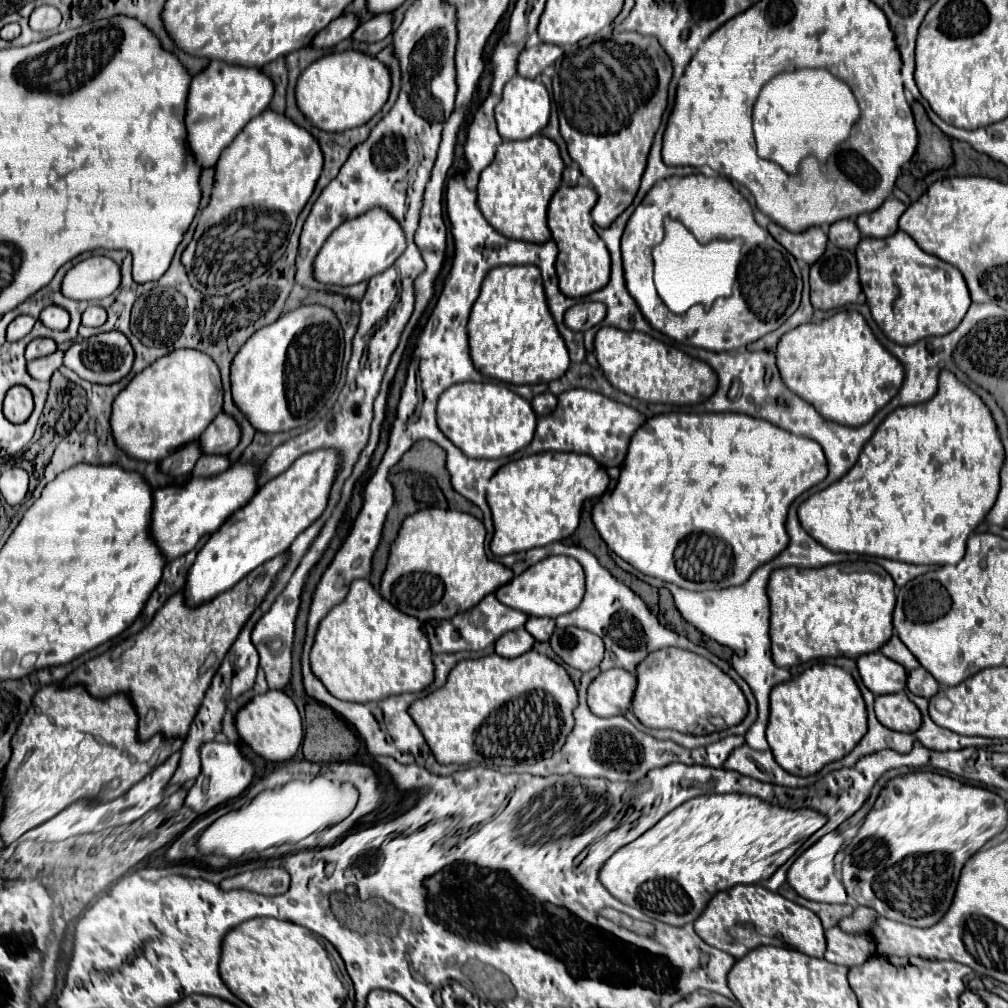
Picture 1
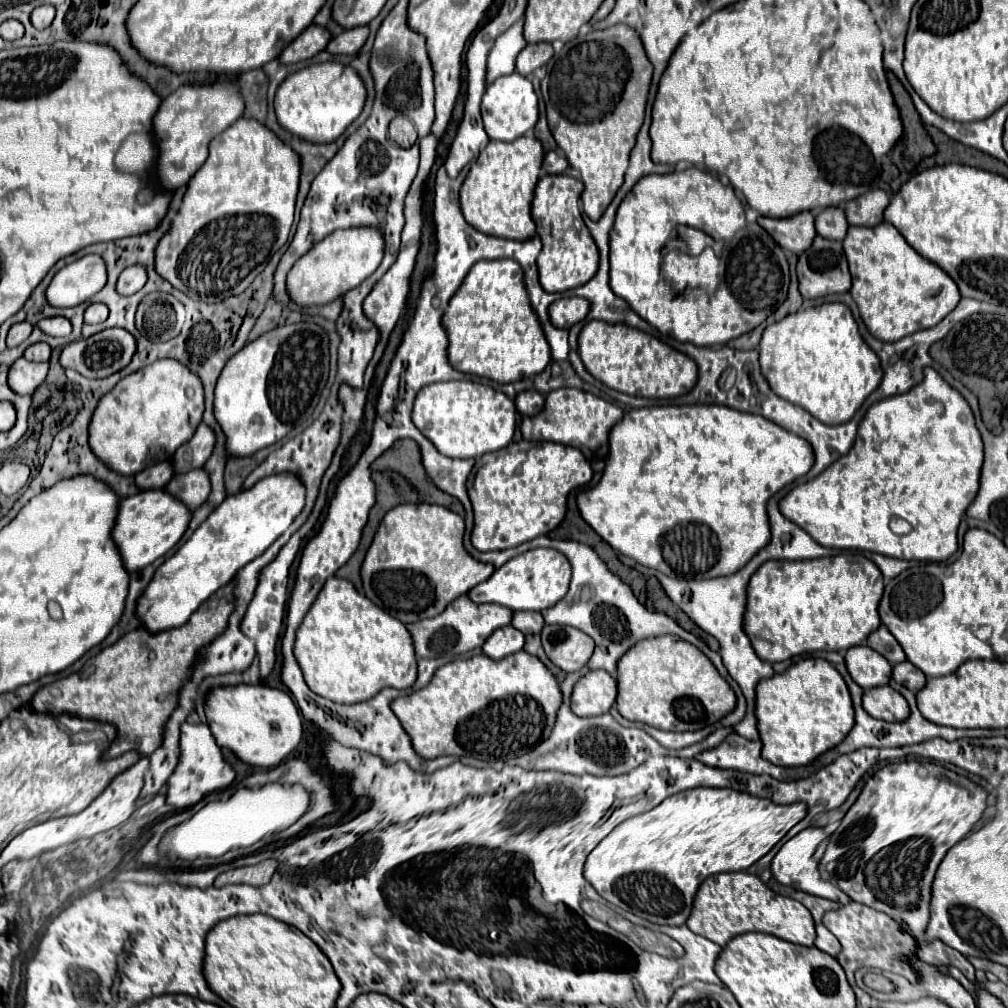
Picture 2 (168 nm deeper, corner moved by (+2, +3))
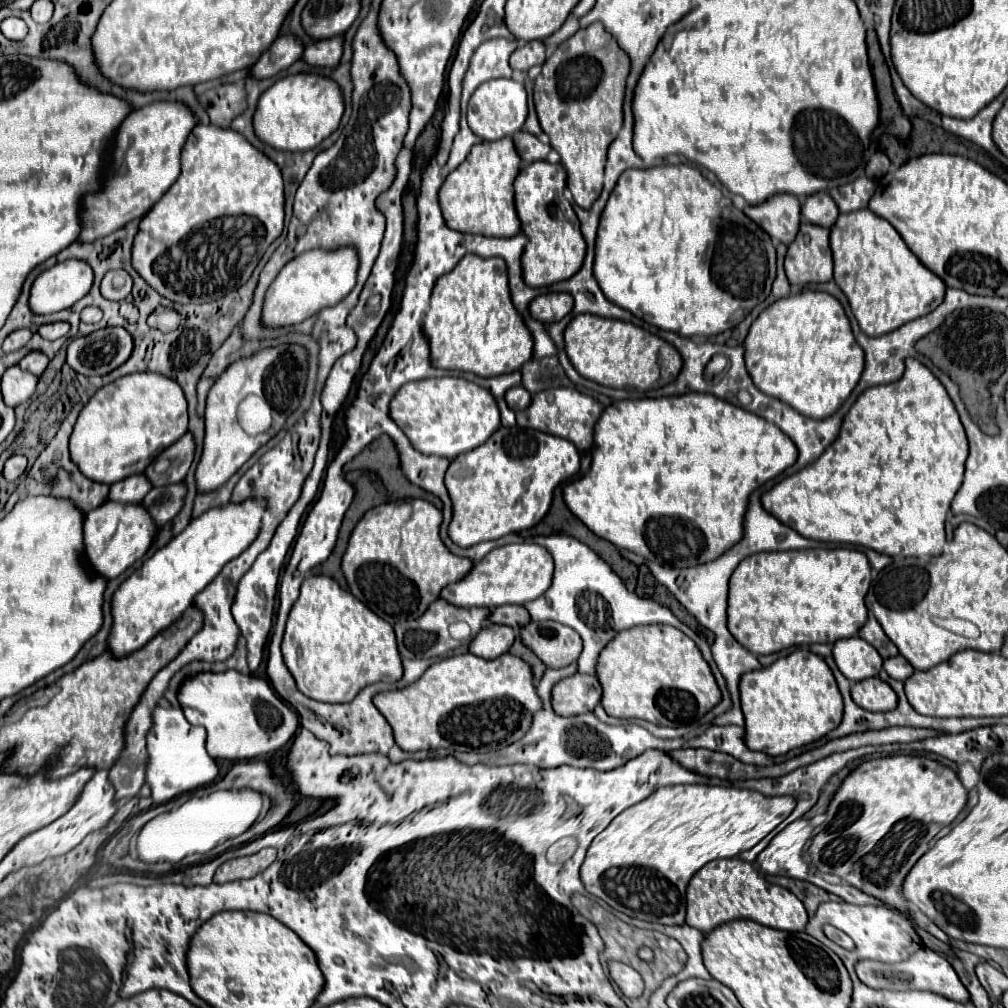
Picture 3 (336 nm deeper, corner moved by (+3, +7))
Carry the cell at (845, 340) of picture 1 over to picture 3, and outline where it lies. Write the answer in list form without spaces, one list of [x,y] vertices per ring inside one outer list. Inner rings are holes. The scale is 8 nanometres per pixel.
[[[804,291],[798,295],[778,299],[752,323],[744,347],[746,367],[756,387],[766,395],[786,401],[806,417],[824,419],[836,413],[858,385],[860,373],[864,373],[864,351],[860,349],[860,345],[856,345],[844,307],[830,293]]]

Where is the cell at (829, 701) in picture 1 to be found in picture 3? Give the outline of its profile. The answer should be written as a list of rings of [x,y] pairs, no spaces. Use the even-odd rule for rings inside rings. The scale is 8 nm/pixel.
[[[794,651],[758,671],[744,673],[740,699],[746,719],[746,745],[752,751],[778,757],[822,739],[840,725],[844,703],[826,661],[810,651]]]

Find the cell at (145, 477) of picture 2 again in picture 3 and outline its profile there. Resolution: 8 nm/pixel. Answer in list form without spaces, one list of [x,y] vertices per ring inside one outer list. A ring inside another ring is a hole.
[[[144,473],[140,475],[132,475],[126,477],[124,481],[118,481],[110,487],[110,501],[118,501],[118,503],[138,503],[146,497],[146,493],[152,489],[152,483],[148,481],[148,477],[144,477]]]

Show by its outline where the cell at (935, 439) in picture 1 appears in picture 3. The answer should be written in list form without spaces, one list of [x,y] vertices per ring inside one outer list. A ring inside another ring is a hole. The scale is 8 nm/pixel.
[[[906,359],[906,371],[900,381],[888,383],[888,385],[878,385],[866,389],[858,401],[852,405],[848,415],[842,421],[842,429],[838,439],[814,461],[810,463],[804,471],[798,471],[786,479],[782,479],[776,487],[772,487],[768,493],[762,495],[762,505],[768,513],[772,513],[776,519],[782,523],[790,525],[796,529],[800,535],[816,541],[832,541],[832,543],[852,543],[852,545],[864,545],[868,549],[874,549],[884,555],[904,555],[904,557],[924,557],[924,555],[940,555],[942,547],[946,543],[946,517],[950,511],[952,497],[958,493],[962,479],[964,479],[964,461],[968,459],[968,437],[964,431],[964,425],[960,421],[960,415],[956,413],[956,407],[952,399],[948,397],[944,385],[932,375],[928,367],[924,367],[916,359]]]

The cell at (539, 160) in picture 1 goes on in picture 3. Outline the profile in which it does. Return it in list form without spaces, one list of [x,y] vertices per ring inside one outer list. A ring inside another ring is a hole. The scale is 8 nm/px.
[[[510,137],[474,145],[466,161],[458,169],[454,169],[440,187],[440,207],[444,211],[446,225],[456,231],[490,237],[514,237],[516,233],[520,233],[520,219],[516,219],[512,189],[512,183],[516,181],[520,169],[522,161]]]

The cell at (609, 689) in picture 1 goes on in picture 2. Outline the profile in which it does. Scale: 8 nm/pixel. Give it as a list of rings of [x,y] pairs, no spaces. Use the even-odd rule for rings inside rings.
[[[589,671],[583,675],[571,693],[571,711],[577,717],[593,717],[607,713],[617,693],[617,681],[605,671]]]

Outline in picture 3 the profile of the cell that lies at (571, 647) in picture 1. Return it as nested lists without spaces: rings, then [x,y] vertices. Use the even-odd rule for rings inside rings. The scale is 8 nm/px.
[[[532,621],[522,627],[520,637],[548,667],[564,667],[580,657],[582,641],[578,633],[556,621]]]

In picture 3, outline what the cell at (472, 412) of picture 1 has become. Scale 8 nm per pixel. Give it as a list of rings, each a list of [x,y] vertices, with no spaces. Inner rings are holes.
[[[442,377],[442,379],[422,379],[422,381],[412,381],[406,383],[404,389],[400,389],[394,399],[392,399],[392,419],[398,423],[398,427],[408,435],[412,445],[426,453],[426,455],[440,455],[454,459],[460,453],[472,451],[480,447],[496,429],[500,429],[500,409],[492,393],[472,381],[460,379],[460,377]]]

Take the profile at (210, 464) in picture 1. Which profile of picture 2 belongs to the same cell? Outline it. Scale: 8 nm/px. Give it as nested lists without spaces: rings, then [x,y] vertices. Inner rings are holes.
[[[195,469],[183,475],[175,475],[167,485],[165,491],[169,495],[173,495],[175,499],[179,499],[189,511],[197,509],[199,505],[205,503],[205,499],[209,497],[211,485],[209,485],[209,477],[203,469]]]

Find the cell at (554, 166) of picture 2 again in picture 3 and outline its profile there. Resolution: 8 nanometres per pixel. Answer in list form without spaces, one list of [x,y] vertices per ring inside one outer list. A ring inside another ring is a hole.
[[[524,131],[514,135],[514,143],[516,143],[516,149],[518,149],[524,165],[530,165],[534,161],[546,159],[551,151],[549,144],[542,143],[538,137],[534,137],[530,133],[524,133]]]

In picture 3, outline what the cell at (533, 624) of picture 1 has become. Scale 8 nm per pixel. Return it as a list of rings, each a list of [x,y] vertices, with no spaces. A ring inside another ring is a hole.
[[[502,605],[490,613],[490,621],[500,623],[500,625],[508,625],[518,631],[520,627],[530,623],[530,617],[522,605]]]

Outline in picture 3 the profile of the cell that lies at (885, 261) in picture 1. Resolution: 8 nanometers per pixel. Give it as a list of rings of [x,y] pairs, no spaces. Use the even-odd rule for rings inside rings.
[[[870,209],[840,215],[830,229],[830,247],[834,253],[834,281],[848,297],[860,329],[872,337],[932,313],[944,299],[946,285],[940,277],[924,267],[896,229]]]

